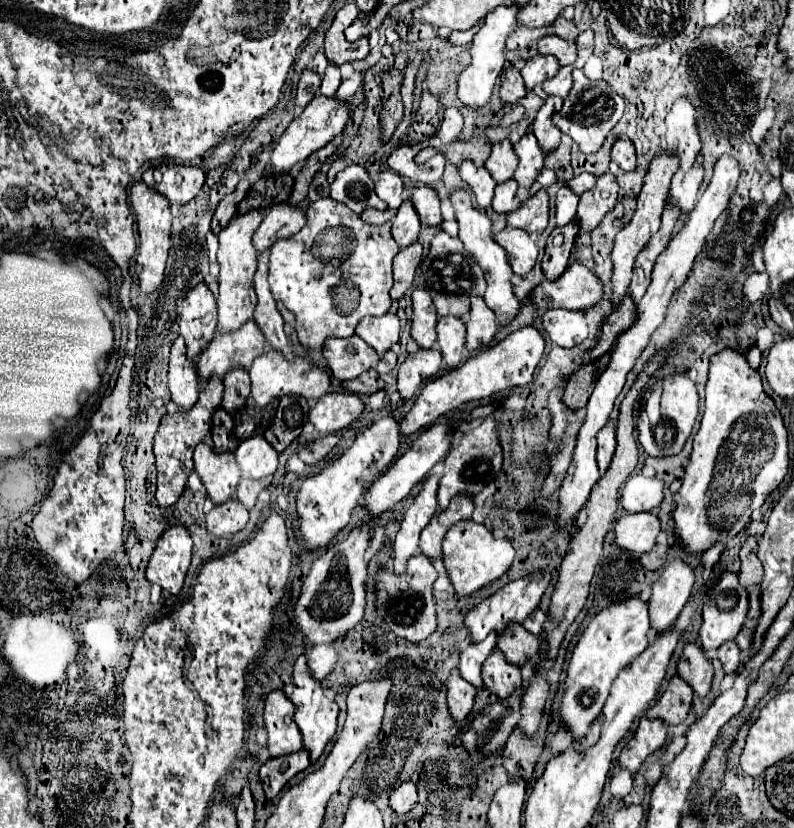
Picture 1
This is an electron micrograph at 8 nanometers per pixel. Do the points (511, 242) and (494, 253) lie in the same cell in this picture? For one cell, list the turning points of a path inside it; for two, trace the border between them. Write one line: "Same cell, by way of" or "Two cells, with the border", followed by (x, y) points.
Two cells, with the border (494, 235), (493, 237), (496, 239), (496, 242), (507, 252), (514, 275)

